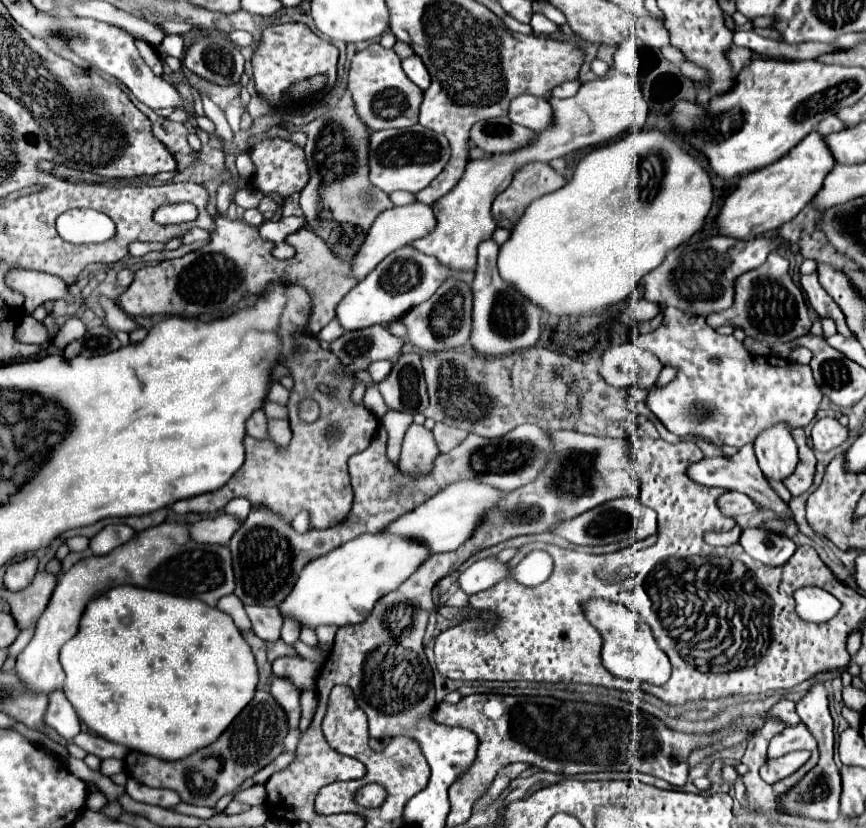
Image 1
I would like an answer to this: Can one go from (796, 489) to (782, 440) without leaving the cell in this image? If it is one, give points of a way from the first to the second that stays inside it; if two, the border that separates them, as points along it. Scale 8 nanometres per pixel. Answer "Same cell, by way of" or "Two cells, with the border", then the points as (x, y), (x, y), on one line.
Two cells, with the border (783, 482), (784, 479), (792, 475), (796, 470), (797, 464), (800, 462), (798, 446), (792, 435), (793, 428)

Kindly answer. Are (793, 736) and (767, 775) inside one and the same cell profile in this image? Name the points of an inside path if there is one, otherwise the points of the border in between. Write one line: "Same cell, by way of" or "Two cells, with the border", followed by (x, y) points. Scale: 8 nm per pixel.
Two cells, with the border (768, 760), (777, 759), (778, 757), (782, 757), (782, 755), (785, 755), (786, 753), (791, 753), (792, 751), (797, 750), (808, 750), (811, 752)

